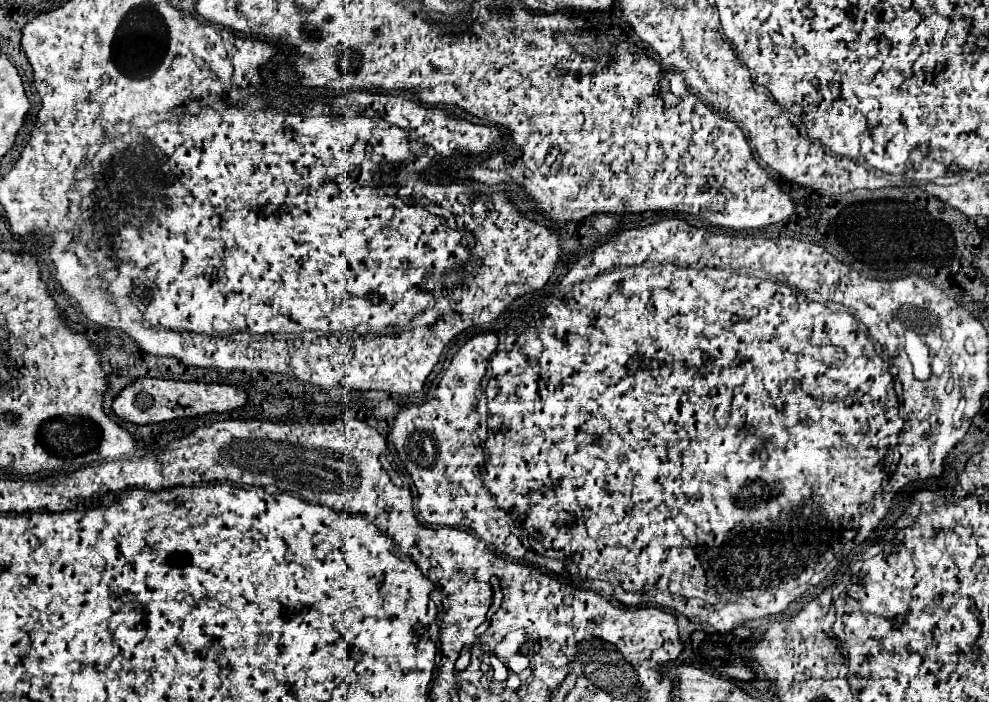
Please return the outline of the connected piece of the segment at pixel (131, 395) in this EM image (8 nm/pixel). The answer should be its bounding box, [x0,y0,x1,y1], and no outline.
[112,378,248,424]

